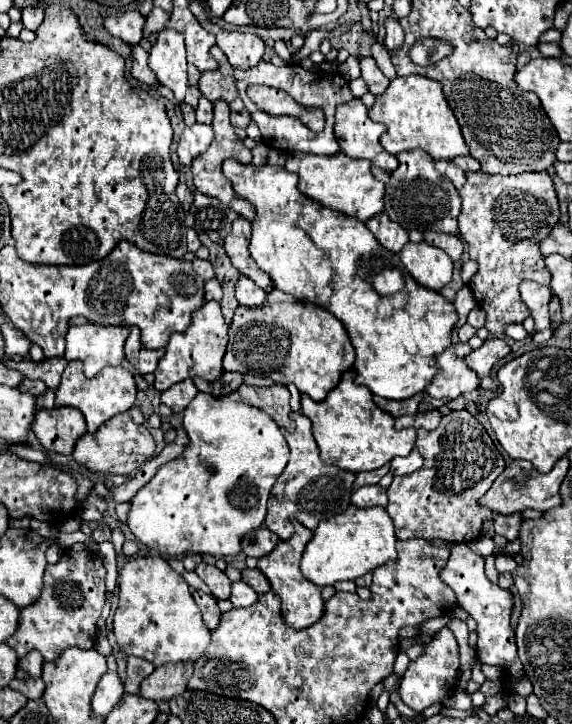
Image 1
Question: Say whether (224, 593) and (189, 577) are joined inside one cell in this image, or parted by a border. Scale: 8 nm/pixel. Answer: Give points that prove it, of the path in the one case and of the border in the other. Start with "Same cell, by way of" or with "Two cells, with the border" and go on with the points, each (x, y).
Two cells, with the border (194, 571), (206, 583), (206, 586), (210, 588), (210, 592), (212, 592), (212, 595)

